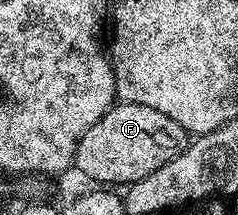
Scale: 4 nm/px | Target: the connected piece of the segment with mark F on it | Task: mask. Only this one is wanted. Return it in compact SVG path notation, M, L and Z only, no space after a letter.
M117 101L100 117L98 124L91 126L80 137L74 166L86 177L93 178L96 181L93 183L124 188L142 180L142 176L150 176L150 172L162 168L162 164L174 160L174 156L181 154L189 141L188 131L182 128L182 124L170 120L170 116L154 108L146 108L146 104Z

